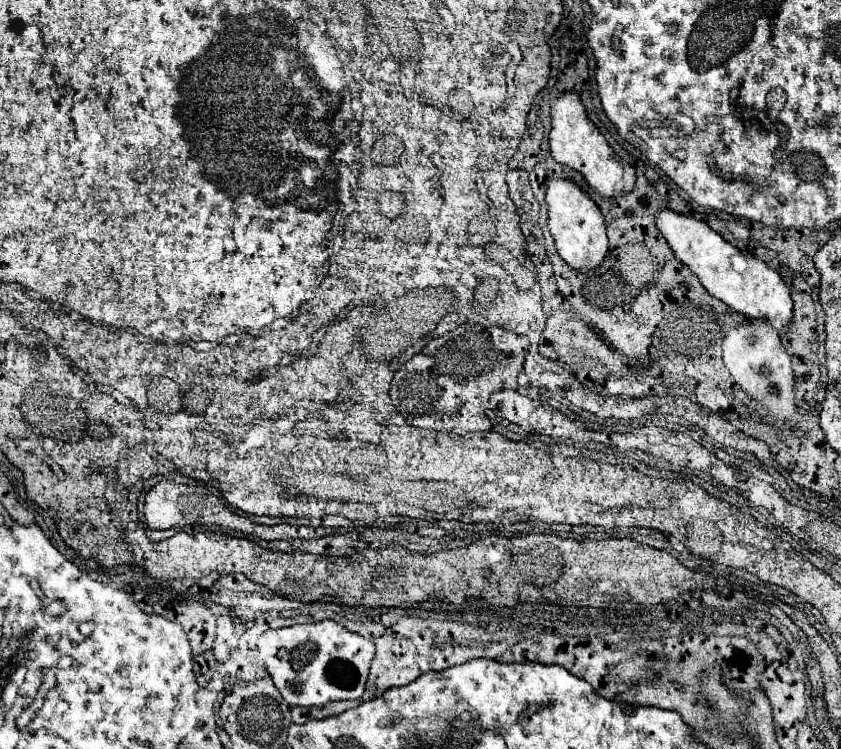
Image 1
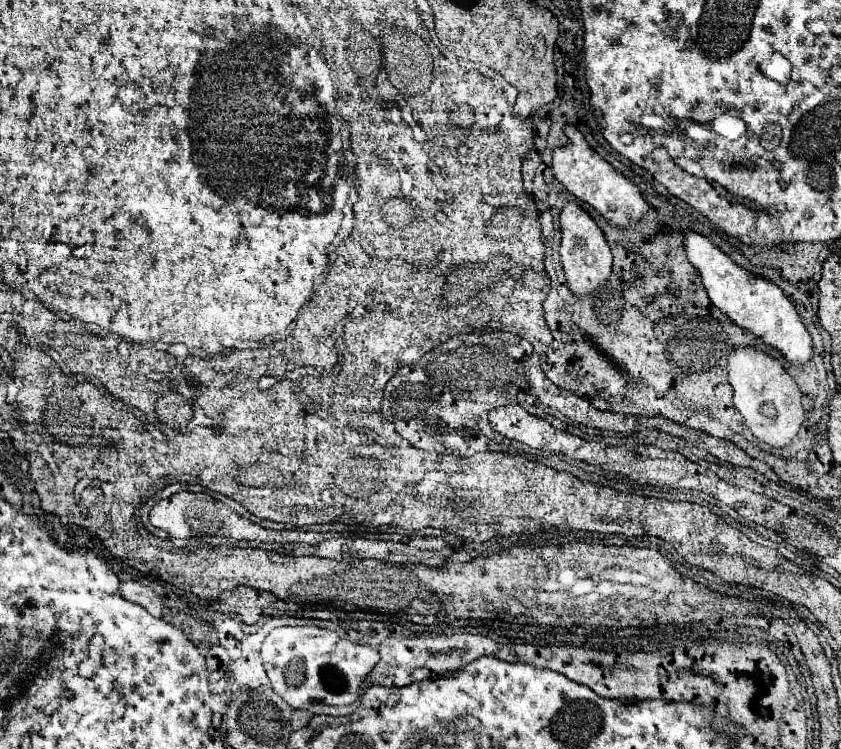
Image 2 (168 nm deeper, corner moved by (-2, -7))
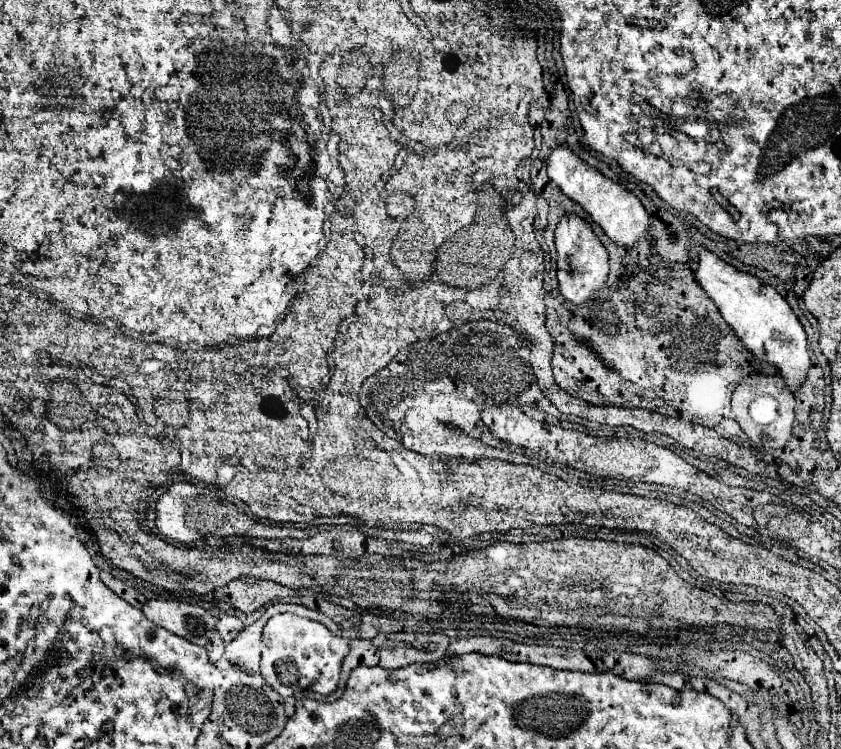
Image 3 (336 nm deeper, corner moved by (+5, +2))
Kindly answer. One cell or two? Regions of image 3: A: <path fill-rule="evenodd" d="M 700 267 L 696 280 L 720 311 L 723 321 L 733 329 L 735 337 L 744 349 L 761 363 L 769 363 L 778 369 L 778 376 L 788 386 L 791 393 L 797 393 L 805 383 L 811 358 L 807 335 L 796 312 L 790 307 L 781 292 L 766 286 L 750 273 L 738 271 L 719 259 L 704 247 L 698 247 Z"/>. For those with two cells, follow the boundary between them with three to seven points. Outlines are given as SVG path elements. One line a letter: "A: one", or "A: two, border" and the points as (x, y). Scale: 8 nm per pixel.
A: one

